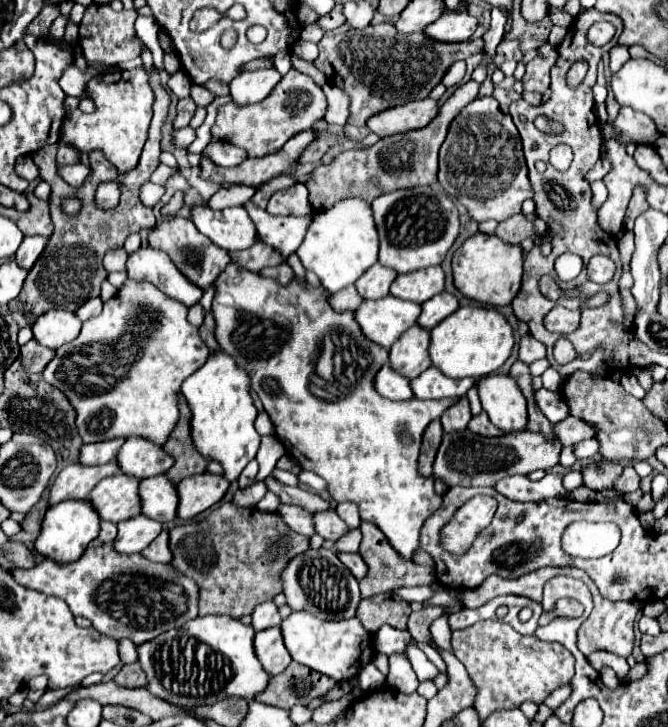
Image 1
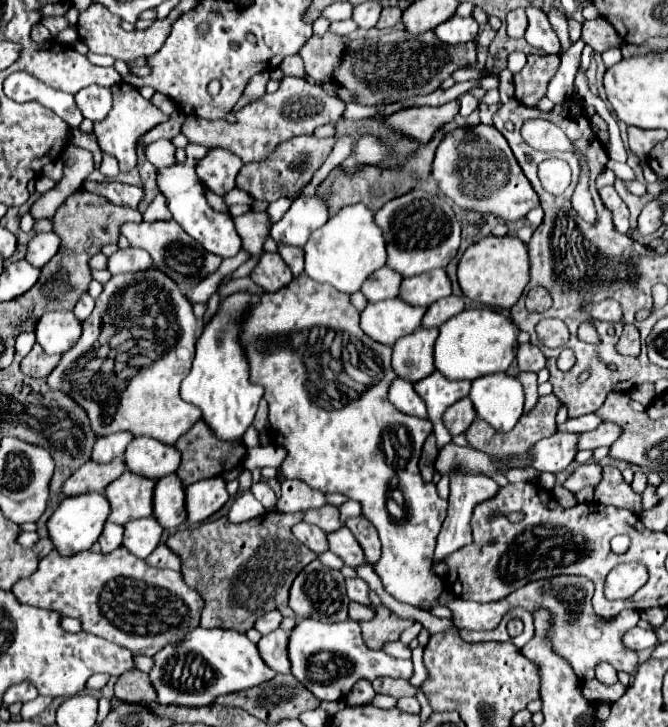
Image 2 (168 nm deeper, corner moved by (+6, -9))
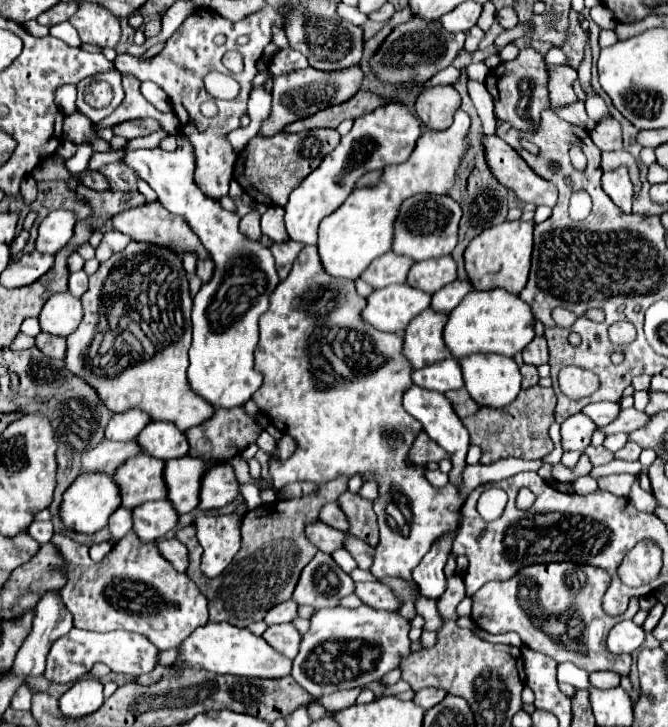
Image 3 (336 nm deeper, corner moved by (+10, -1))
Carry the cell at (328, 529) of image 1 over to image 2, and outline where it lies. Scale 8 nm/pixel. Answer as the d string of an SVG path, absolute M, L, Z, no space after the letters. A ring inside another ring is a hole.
M343 526L341 530L329 532L327 534L327 542L329 542L329 550L333 554L337 554L347 566L355 568L355 566L365 562L363 550L361 550L359 542L355 540L355 536L351 534L351 530L347 526Z

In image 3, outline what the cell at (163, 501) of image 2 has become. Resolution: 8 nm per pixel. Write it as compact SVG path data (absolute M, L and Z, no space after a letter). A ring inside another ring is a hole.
M181 456L165 462L165 482L169 488L169 500L177 506L179 514L191 512L199 504L201 478L207 472L207 464L197 456Z

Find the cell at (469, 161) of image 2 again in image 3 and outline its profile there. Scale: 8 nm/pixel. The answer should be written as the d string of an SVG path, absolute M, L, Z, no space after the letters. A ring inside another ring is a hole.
M485 136L485 150L489 168L493 174L497 174L497 180L509 186L519 200L549 208L557 204L557 188L537 176L527 162L515 150L509 150L509 146L505 146L505 142L501 142L497 136Z

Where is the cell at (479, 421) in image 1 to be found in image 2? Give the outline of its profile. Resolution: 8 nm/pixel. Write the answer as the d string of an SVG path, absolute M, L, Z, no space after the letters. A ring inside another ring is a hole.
M549 394L549 396L541 396L537 406L529 412L529 414L523 414L517 422L517 426L511 430L511 432L495 432L485 420L475 420L469 428L467 428L467 440L469 440L469 446L477 448L477 450L483 450L487 454L493 454L497 458L519 458L525 450L529 450L529 446L533 446L533 442L553 434L553 426L555 426L555 414L557 414L557 408L559 408L559 400L555 394Z

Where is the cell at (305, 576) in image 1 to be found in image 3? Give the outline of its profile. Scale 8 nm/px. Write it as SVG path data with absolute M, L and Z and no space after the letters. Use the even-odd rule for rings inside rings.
M317 552L301 572L293 600L297 604L309 604L319 610L337 606L343 596L349 596L353 592L355 582L351 576L345 574L329 554Z

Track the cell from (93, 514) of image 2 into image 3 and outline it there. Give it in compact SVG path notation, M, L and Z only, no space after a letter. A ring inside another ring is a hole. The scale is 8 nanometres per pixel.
M81 474L63 494L63 504L61 504L61 518L65 526L69 526L75 532L85 532L85 534L95 534L101 528L107 526L109 516L121 506L121 494L119 494L119 484L115 482L113 476L109 474Z

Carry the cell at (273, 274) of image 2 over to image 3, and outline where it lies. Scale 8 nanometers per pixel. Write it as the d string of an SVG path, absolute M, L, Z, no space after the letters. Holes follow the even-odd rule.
M291 240L281 242L281 244L273 244L273 246L271 246L271 252L273 252L273 256L275 256L277 272L279 272L279 278L281 278L281 280L287 278L287 274L289 274L291 266L293 266L297 254L301 252L301 248L303 248L301 244L291 242Z

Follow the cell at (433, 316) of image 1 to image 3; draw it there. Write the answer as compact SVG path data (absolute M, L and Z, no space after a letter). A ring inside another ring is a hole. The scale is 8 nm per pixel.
M455 280L455 282L451 282L449 286L443 286L443 288L433 296L431 308L437 310L437 312L449 314L471 290L473 290L473 286L471 286L469 280Z

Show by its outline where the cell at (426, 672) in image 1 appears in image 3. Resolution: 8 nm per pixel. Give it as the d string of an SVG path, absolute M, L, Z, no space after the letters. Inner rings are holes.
M367 604L353 610L343 606L317 610L311 618L311 630L303 636L301 650L293 660L291 676L311 696L367 686L395 670L401 656L411 654L409 628L399 612L375 610Z

